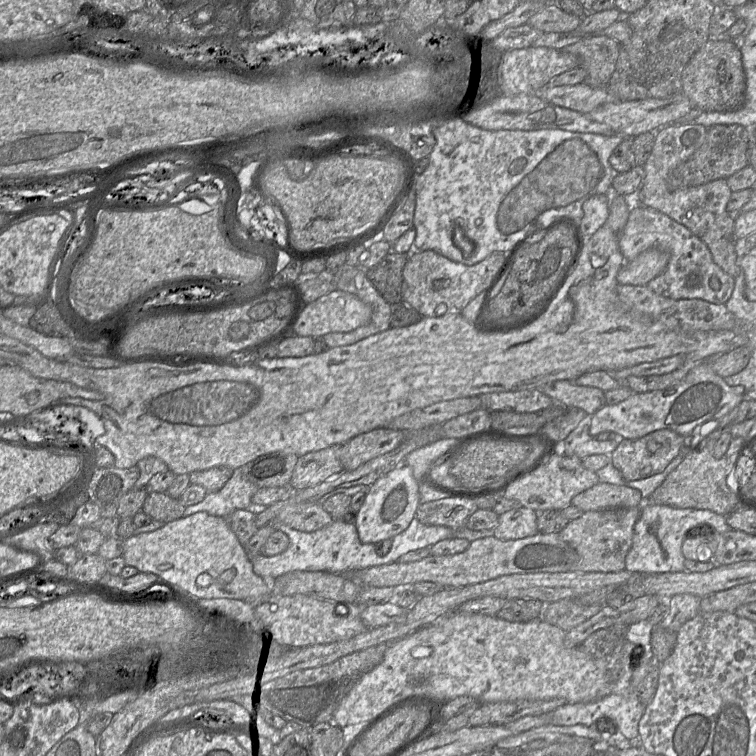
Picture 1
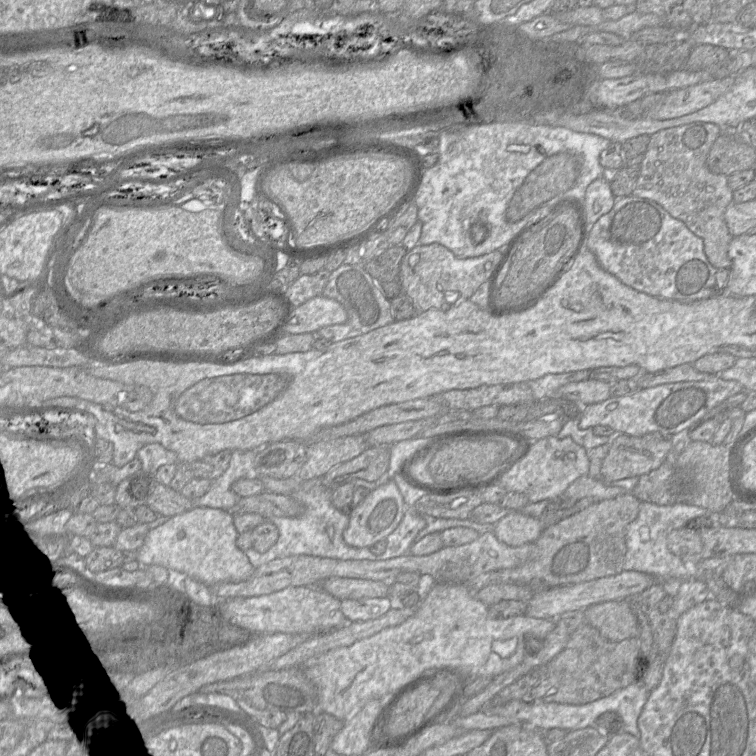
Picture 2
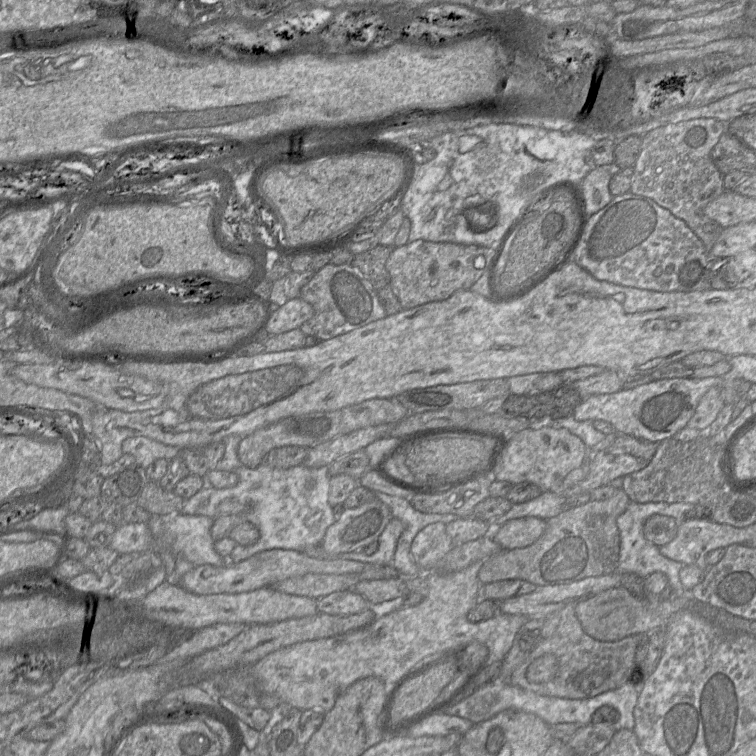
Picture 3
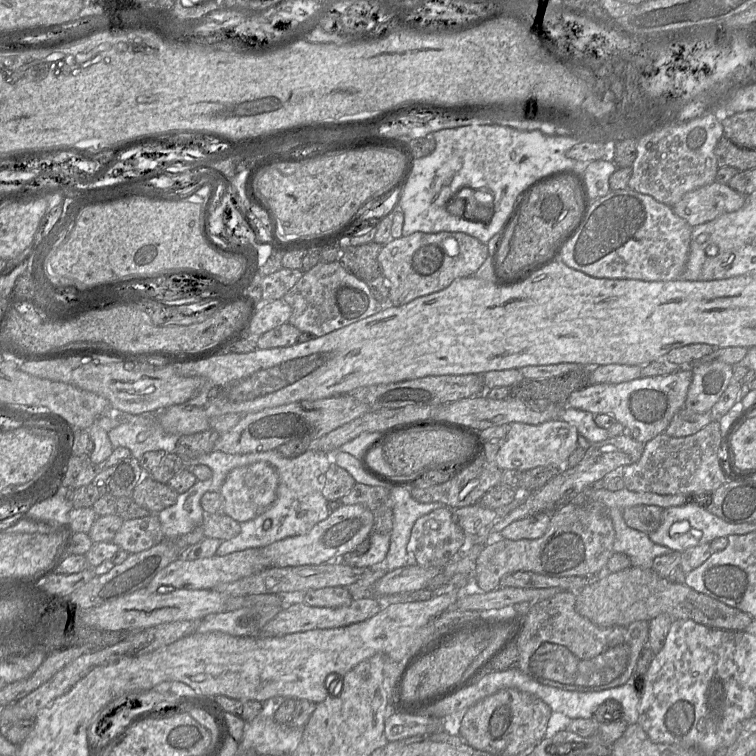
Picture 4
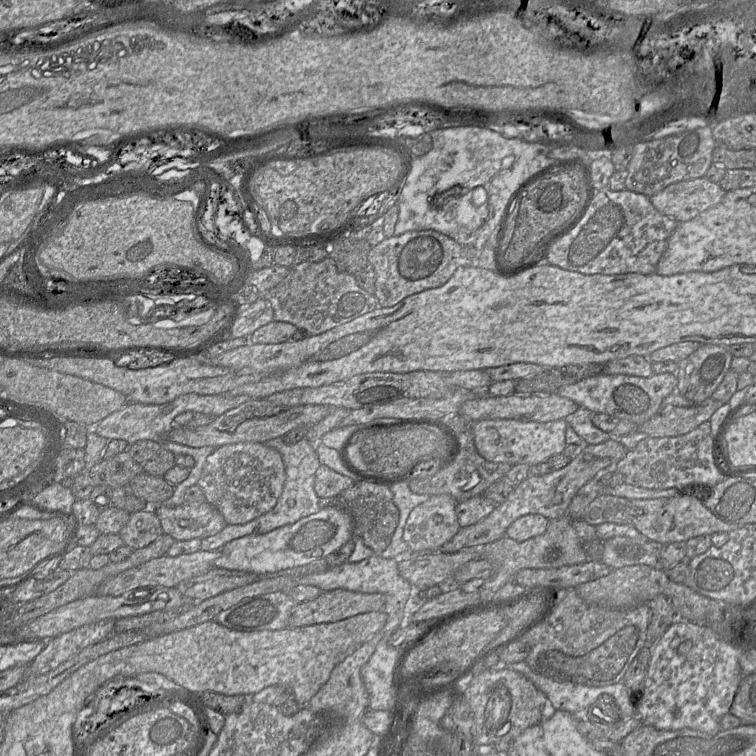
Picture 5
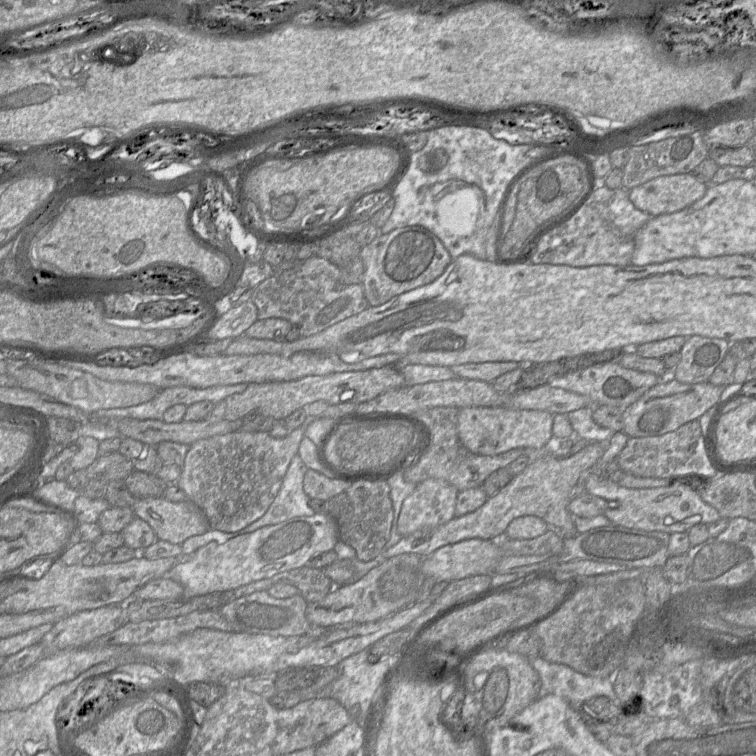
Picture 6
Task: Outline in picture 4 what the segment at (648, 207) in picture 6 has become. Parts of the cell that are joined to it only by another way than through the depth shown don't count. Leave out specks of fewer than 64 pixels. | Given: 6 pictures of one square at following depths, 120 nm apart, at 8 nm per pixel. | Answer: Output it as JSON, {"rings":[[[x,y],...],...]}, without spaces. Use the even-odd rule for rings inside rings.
{"rings":[[[715,181],[685,194],[672,209],[691,227],[695,227],[722,214],[737,211],[745,202],[745,195],[733,190],[728,184]]]}

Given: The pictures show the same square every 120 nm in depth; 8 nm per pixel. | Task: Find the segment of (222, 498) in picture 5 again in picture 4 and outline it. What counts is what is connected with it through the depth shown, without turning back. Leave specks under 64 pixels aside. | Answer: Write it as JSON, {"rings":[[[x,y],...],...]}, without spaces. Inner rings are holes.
{"rings":[[[256,462],[232,469],[219,490],[224,499],[224,514],[239,523],[256,518],[274,502],[277,487],[278,473],[268,463]]]}

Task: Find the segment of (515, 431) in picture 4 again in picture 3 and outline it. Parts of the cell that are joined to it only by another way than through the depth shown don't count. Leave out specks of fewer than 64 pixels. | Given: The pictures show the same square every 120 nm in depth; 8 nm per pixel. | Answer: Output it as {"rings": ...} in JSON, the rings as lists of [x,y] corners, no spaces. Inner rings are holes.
{"rings":[[[544,426],[526,428],[511,435],[493,472],[492,481],[507,481],[511,484],[529,482],[537,485],[542,492],[563,493],[563,480],[569,472],[581,467],[587,454],[587,446],[566,428]]]}

